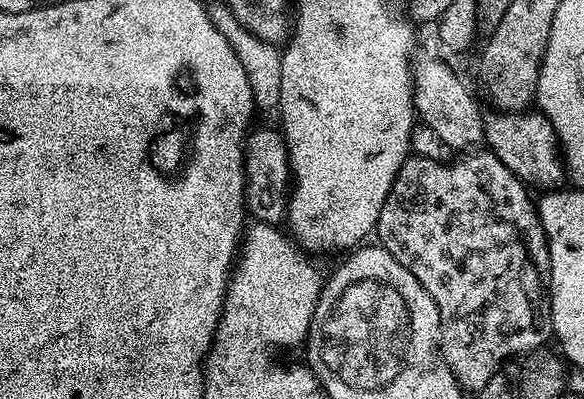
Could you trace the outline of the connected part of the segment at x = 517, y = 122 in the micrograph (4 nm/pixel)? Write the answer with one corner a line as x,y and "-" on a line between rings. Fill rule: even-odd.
526,109
516,113
491,113
485,118
486,146
500,159
501,164
515,172
523,183
535,182
545,188
558,188
567,177
564,156
554,127
540,110

